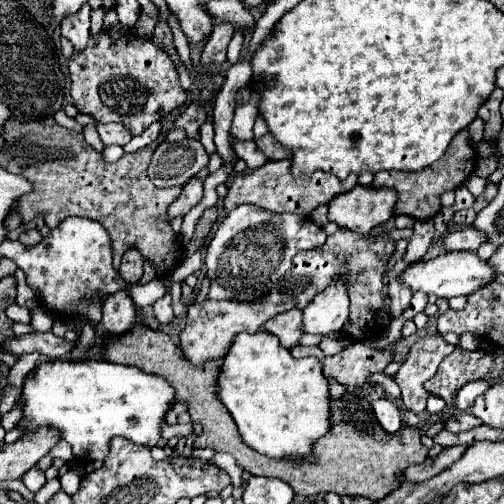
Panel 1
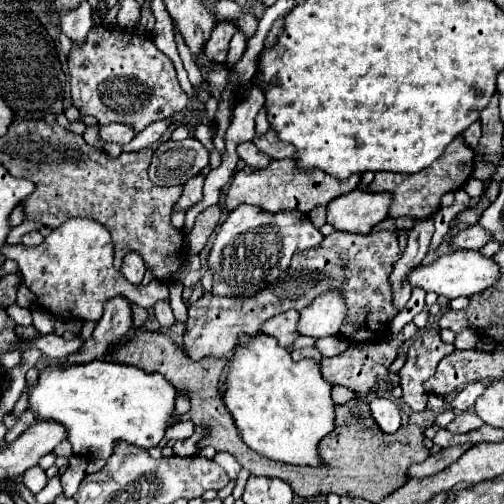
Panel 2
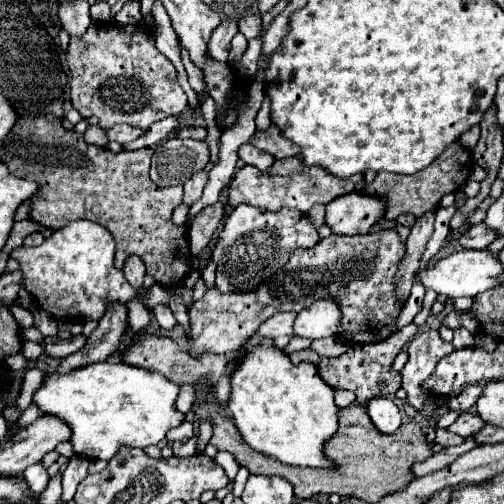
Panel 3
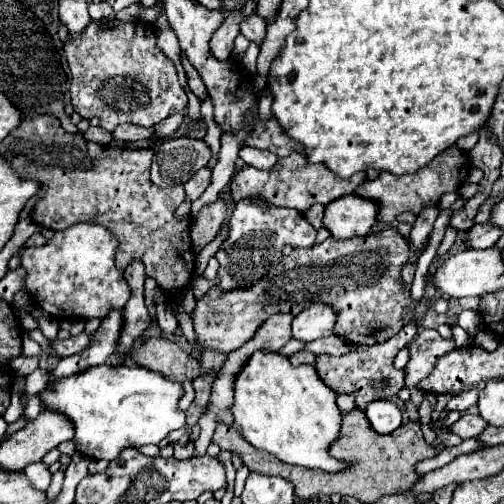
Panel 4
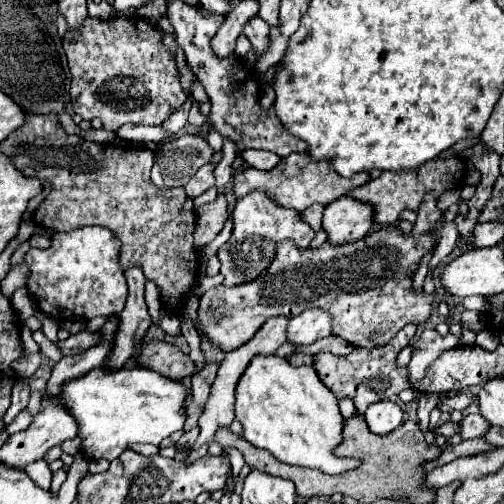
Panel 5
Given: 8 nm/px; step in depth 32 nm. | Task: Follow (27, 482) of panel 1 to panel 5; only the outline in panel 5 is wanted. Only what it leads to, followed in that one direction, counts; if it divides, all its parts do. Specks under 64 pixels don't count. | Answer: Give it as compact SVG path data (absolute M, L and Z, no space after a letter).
M38 460L38 462L34 462L34 464L28 464L26 468L24 468L24 472L30 476L30 480L38 486L38 488L42 488L42 490L48 490L50 488L50 468L48 468L48 464L44 462L44 460Z

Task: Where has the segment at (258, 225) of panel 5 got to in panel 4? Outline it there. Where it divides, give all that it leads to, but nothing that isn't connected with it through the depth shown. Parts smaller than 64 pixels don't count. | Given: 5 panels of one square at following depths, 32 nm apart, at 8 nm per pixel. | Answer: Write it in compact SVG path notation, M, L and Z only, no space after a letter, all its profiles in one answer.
M242 200L236 204L230 220L228 220L228 238L220 244L214 254L220 262L218 268L218 286L226 290L250 288L256 280L264 278L276 264L282 260L284 246L292 248L310 248L316 242L314 226L304 218L304 214L292 208L272 208L258 206L250 200Z

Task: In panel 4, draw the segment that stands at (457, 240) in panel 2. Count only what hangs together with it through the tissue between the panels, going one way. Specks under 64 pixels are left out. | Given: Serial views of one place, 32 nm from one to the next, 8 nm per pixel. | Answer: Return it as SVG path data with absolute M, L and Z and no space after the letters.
M474 224L468 230L468 240L466 246L468 248L490 248L494 246L494 242L502 236L502 230L490 224Z

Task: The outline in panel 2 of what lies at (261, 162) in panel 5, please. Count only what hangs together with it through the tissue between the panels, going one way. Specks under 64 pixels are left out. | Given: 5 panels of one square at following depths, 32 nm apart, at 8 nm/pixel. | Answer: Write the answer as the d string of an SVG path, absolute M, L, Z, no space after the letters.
M242 142L242 144L238 144L236 152L238 152L238 156L246 162L246 166L252 166L252 168L264 168L264 166L270 162L270 158L268 158L266 154L262 154L252 142Z

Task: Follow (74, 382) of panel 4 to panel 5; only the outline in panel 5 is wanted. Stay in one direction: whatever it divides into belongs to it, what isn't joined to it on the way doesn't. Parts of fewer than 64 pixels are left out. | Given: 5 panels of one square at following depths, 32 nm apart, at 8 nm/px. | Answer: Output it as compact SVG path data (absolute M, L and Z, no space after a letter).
M94 368L78 380L68 380L60 386L60 392L50 402L58 404L76 418L78 438L82 438L80 450L92 460L114 460L130 444L154 444L158 446L172 432L182 430L186 412L182 402L188 390L182 382L170 380L154 370L132 368Z

